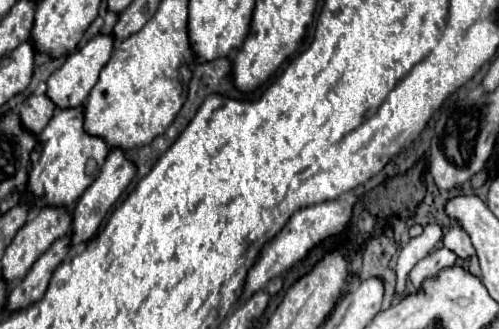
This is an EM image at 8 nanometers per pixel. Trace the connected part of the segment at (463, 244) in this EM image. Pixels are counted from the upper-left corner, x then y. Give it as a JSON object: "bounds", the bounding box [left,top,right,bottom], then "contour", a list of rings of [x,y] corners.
{"bounds":[442,227,476,261],"contour":[[[452,227],[444,239],[442,239],[444,247],[448,247],[450,251],[454,251],[462,261],[468,261],[472,255],[476,255],[472,243],[470,243],[470,237],[460,229],[460,227]]]}

